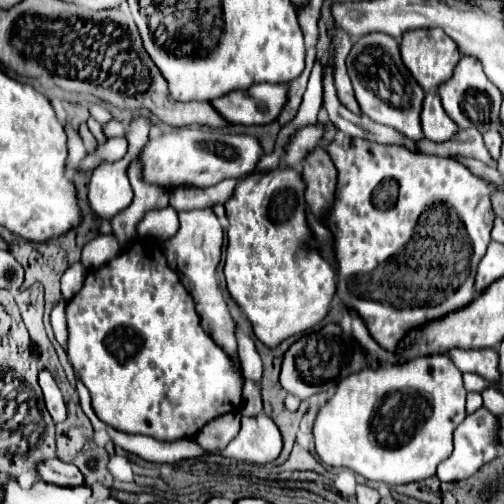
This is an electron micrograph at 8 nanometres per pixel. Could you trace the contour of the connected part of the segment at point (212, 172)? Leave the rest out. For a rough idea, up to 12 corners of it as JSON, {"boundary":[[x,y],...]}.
{"boundary":[[180,128],[142,152],[164,188],[242,178],[264,150],[250,134]]}

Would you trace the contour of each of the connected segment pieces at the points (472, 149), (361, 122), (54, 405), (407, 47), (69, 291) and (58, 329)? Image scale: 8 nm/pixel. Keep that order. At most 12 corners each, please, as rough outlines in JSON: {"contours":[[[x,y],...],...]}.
{"contours":[[[476,128],[458,130],[442,144],[422,138],[428,154],[464,156],[492,164]],[[330,66],[324,104],[332,124],[350,138],[418,150],[394,128],[352,114],[336,96]],[[48,370],[38,380],[50,416],[62,422],[66,406],[60,388]],[[440,28],[404,32],[400,52],[424,92],[452,76],[456,42]],[[79,262],[60,280],[64,299],[82,288],[87,270]],[[64,302],[52,310],[52,328],[56,340],[66,348]]]}

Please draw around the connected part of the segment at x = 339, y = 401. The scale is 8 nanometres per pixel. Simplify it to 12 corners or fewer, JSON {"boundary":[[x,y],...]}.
{"boundary":[[446,354],[346,376],[316,454],[388,484],[436,474],[466,416]]}

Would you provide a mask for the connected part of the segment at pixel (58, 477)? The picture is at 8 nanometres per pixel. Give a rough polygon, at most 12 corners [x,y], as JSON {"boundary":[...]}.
{"boundary":[[62,460],[40,466],[40,480],[82,486],[84,474]]}

